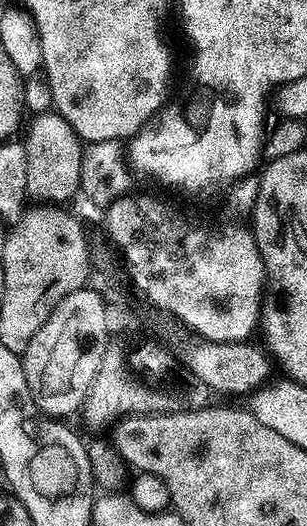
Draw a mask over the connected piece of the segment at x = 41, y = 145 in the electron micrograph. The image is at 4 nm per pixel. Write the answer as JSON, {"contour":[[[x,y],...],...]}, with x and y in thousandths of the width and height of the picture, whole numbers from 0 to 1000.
{"contour":[[[182,211],[114,215],[81,240],[88,298],[88,369],[124,386],[215,386],[261,359],[261,302],[270,270],[241,243]]]}

